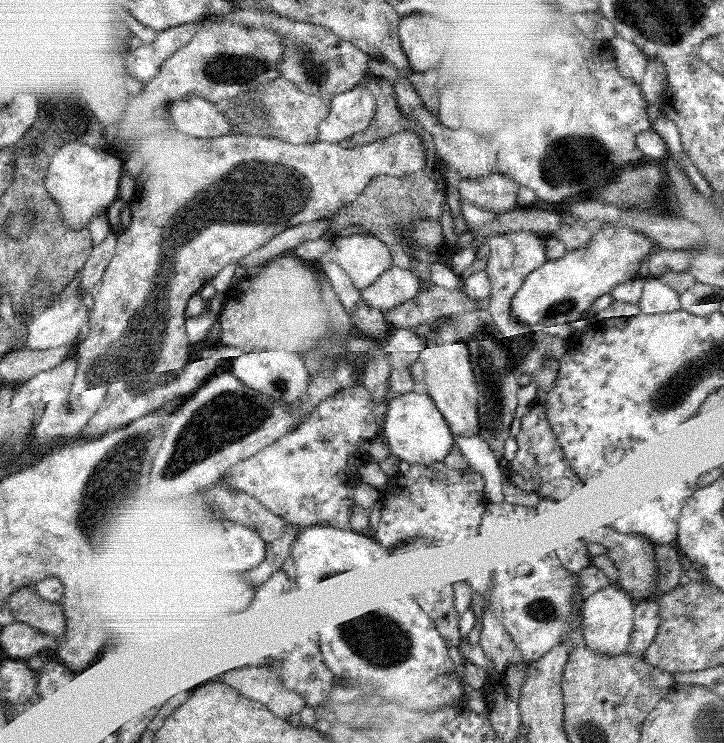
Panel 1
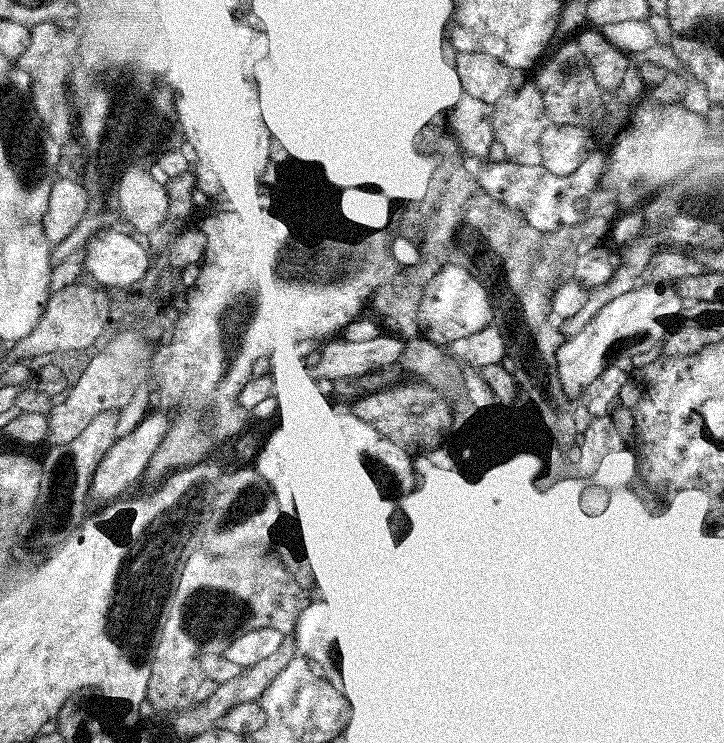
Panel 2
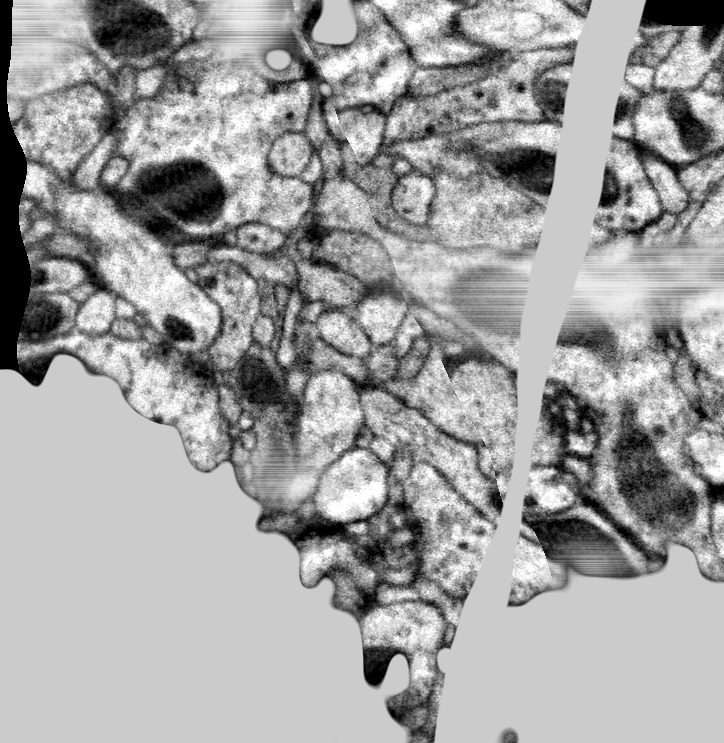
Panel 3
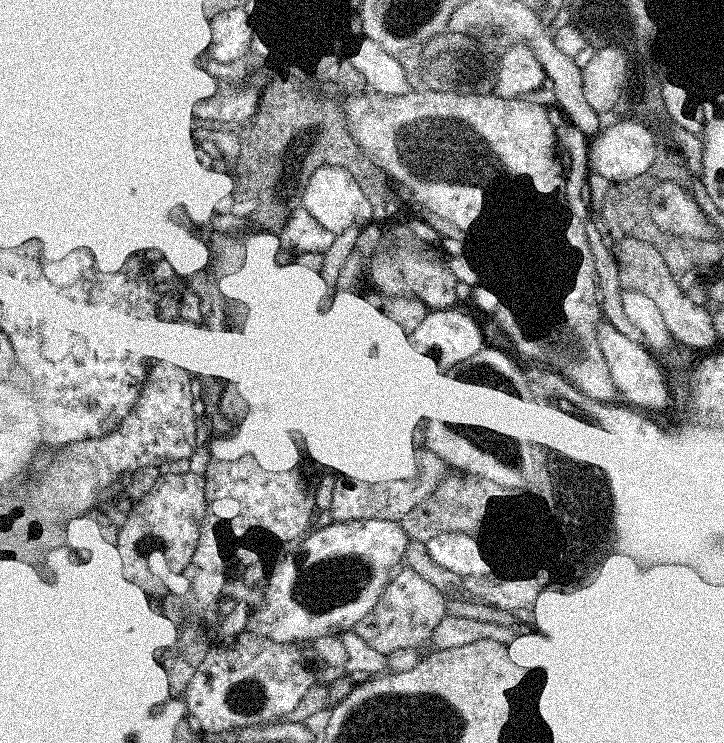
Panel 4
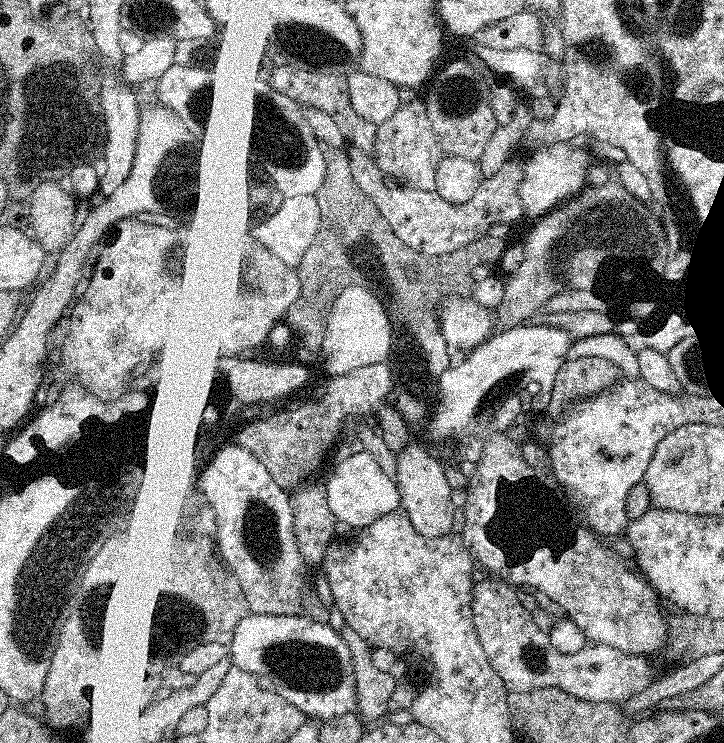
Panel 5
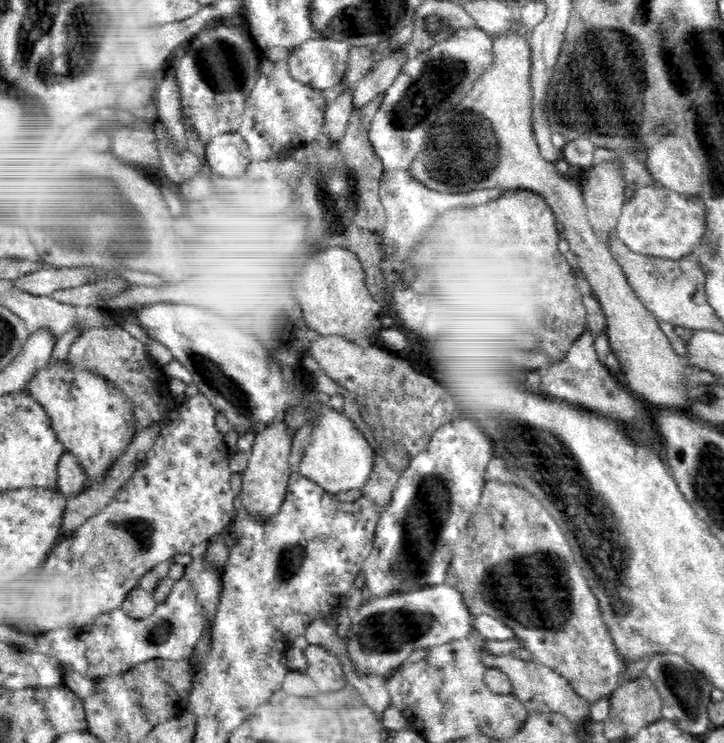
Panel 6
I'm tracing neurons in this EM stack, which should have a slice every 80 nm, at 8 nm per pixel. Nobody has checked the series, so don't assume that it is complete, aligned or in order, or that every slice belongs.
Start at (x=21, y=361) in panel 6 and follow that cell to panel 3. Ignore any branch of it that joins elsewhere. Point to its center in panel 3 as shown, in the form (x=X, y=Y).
(x=95, y=314)

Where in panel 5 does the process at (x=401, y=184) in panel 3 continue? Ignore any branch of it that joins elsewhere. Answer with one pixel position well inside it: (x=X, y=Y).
(x=289, y=234)

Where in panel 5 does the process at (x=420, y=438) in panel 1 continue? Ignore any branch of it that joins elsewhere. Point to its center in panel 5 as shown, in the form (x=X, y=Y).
(x=359, y=493)

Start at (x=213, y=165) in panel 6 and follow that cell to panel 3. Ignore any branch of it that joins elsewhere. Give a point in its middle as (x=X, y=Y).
(x=289, y=155)

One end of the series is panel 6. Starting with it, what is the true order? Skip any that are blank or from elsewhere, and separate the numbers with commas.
6, 5, 2, 4, 1, 3

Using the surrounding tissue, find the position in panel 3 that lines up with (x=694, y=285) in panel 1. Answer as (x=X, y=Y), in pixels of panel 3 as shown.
(x=67, y=297)

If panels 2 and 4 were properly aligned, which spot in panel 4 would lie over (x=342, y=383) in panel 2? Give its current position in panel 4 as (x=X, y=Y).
(x=441, y=277)

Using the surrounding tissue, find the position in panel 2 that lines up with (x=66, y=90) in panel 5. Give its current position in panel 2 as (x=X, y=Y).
(x=138, y=85)

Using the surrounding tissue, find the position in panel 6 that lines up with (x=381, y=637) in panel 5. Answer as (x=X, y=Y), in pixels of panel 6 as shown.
(x=311, y=605)

